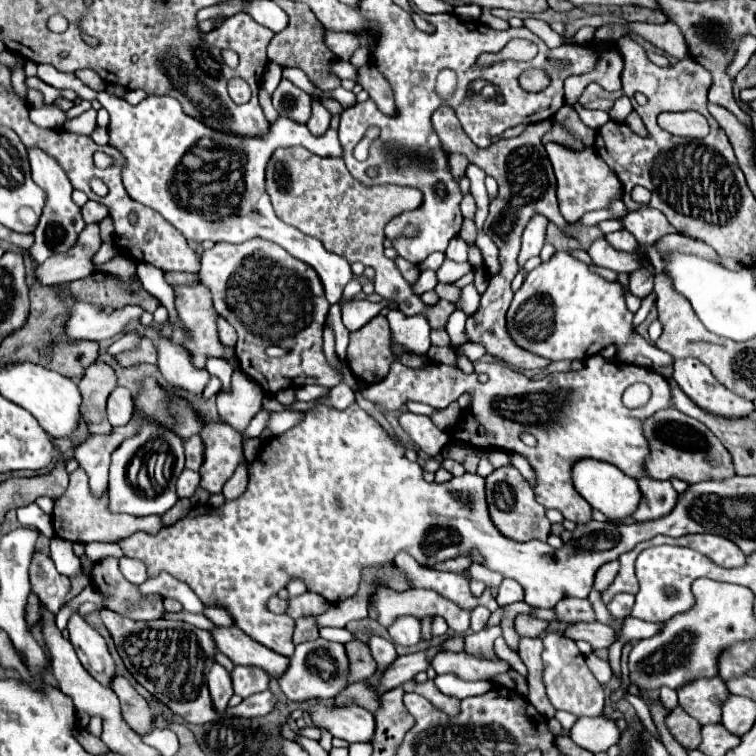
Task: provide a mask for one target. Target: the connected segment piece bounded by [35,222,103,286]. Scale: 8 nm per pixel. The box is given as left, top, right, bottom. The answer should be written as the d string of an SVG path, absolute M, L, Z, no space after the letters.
M99 222L87 224L85 230L79 234L79 240L71 252L63 256L51 256L43 264L37 266L35 276L47 284L61 284L61 282L71 282L89 276L95 270L93 256L101 248L101 234L99 234Z

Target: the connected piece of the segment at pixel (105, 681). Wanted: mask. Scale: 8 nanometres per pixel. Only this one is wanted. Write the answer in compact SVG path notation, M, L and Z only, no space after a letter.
M79 614L71 616L69 624L69 640L83 664L83 668L103 686L111 686L111 680L117 674L115 660L109 654L109 648L103 640L103 636L93 630Z

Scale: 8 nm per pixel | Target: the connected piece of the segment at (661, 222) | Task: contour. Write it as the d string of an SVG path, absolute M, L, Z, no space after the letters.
M649 206L647 210L637 210L637 212L631 212L619 218L619 222L623 224L623 228L627 228L637 238L641 246L651 246L661 236L675 232L663 214Z

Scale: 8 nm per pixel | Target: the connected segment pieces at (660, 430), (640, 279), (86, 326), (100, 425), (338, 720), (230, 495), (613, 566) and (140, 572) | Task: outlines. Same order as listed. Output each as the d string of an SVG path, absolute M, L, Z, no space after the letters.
M669 408L659 410L643 424L645 436L651 444L651 456L647 458L649 476L655 480L669 480L679 478L687 484L703 482L703 480L725 480L735 476L733 460L729 450L721 444L721 440L699 420Z
M637 268L635 272L631 272L629 274L629 290L635 296L645 298L653 290L653 274L647 268Z
M65 298L65 302L73 308L71 318L67 322L67 336L73 340L105 340L113 338L123 332L123 328L139 320L145 312L141 306L125 306L119 310L113 310L107 314L105 310L99 310L89 304L73 304L71 298Z
M101 360L91 364L79 380L79 390L83 394L83 420L91 434L107 434L113 430L105 414L105 402L115 386L115 370Z
M313 706L313 722L319 728L327 728L333 736L347 742L369 742L375 734L375 716L359 706L333 708L333 706Z
M241 463L234 475L226 482L222 493L226 501L234 500L241 496L248 484L248 472L245 463Z
M611 560L611 562L605 562L597 574L595 574L595 588L599 592L603 592L603 588L607 588L607 584L611 584L611 578L615 578L615 572L619 570L619 562L617 560Z
M119 558L119 570L121 574L133 582L133 584L141 584L147 580L147 574L145 574L145 564L135 560L135 558Z

